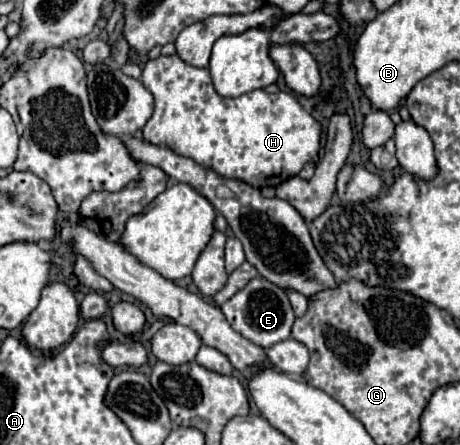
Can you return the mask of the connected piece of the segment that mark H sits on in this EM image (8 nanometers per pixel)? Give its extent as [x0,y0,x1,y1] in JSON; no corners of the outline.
[141,54,321,188]

